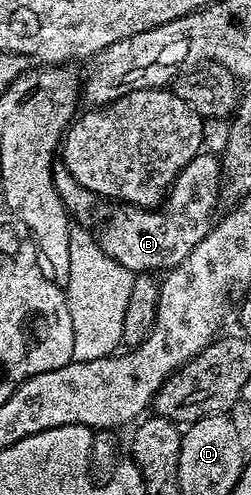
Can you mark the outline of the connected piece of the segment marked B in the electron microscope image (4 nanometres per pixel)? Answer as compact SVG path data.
M212 153L197 155L179 173L160 207L114 206L114 211L106 217L105 224L99 230L103 253L134 273L170 271L179 265L179 261L183 261L183 257L187 257L187 253L191 253L191 249L195 249L195 245L199 245L199 241L203 241L203 237L207 237L218 214L220 193L220 158Z

